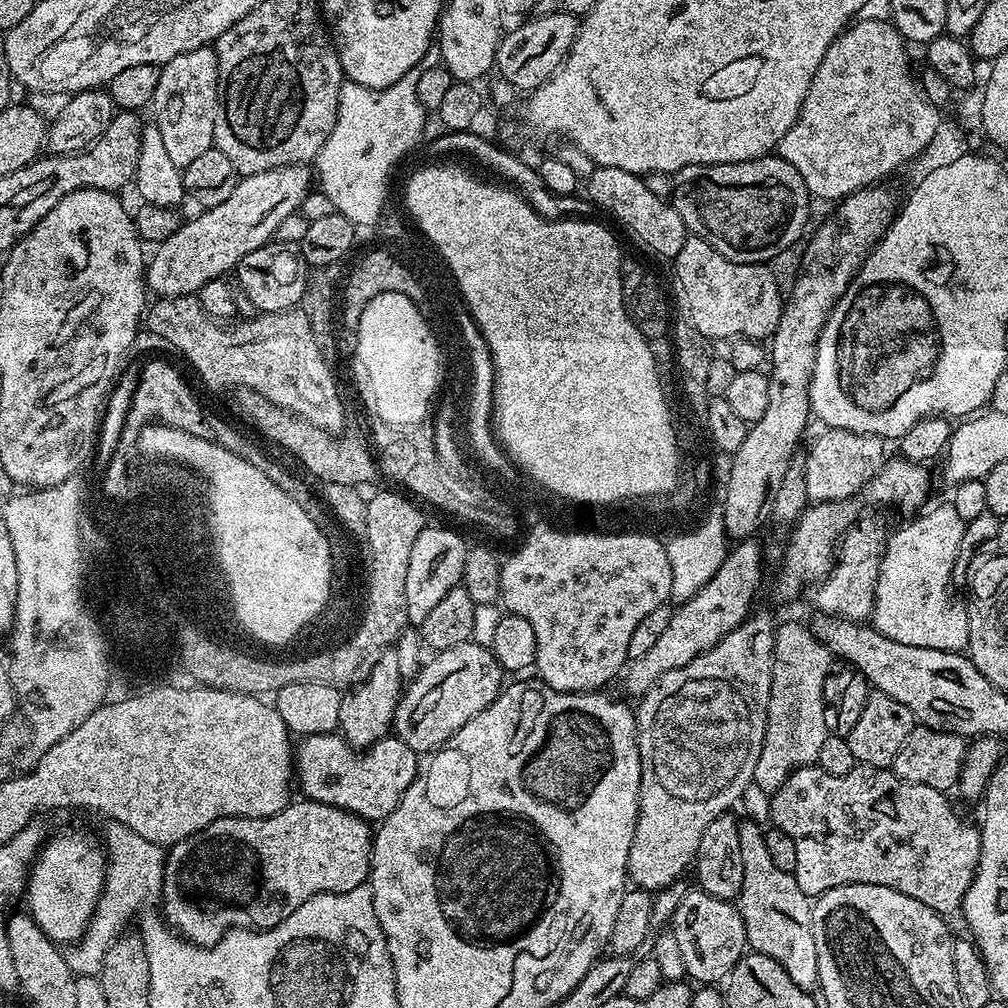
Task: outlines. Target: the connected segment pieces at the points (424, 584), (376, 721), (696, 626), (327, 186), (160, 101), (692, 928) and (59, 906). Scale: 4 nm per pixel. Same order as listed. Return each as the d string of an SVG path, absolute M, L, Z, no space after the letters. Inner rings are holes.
M421 527L410 546L410 558L406 562L406 614L408 623L418 626L442 602L442 598L455 588L461 587L462 570L470 547L452 528Z
M385 650L376 657L368 677L341 695L342 710L338 710L339 735L357 750L368 748L382 737L389 735L393 731L392 719L396 713L396 703L400 700L401 691L402 679L398 672L398 654L395 650Z
M744 538L739 541L736 549L734 547L727 553L725 560L717 570L717 573L701 589L693 594L684 603L673 611L670 623L666 625L664 633L658 637L658 642L654 642L653 648L646 650L642 658L631 661L623 673L624 688L633 698L639 698L647 694L650 686L658 682L658 678L663 672L678 670L678 666L686 666L694 658L698 658L706 650L710 650L723 638L730 630L737 628L742 621L748 619L753 611L752 603L756 600L756 591L760 588L760 548L755 544L755 539Z
M413 70L398 78L398 82L389 88L367 88L351 82L345 82L342 86L334 130L330 130L330 138L326 138L322 150L316 155L314 172L318 177L319 191L324 192L334 202L336 212L352 224L363 226L381 223L385 215L384 203L388 200L388 183L392 180L392 171L396 163L424 136L426 109L418 94L419 77L419 71Z
M205 46L178 54L160 68L158 90L154 90L150 112L156 115L153 116L154 123L162 133L162 143L166 145L168 157L176 168L182 170L190 166L194 158L214 147L214 114L218 114L219 89L220 75L215 47Z
M699 890L685 891L670 921L670 931L686 962L686 973L697 985L716 986L746 954L748 939L740 909L733 901L719 900Z
M84 828L60 832L41 847L26 881L27 911L57 945L68 946L80 939L92 921L100 892L104 889L106 852L101 841Z

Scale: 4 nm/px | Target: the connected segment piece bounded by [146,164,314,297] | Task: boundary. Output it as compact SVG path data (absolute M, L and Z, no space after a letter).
M287 164L274 170L266 170L258 174L243 177L234 186L230 198L213 208L203 209L193 220L185 219L180 228L170 238L159 241L156 253L151 253L146 264L146 284L156 291L157 297L190 296L199 293L206 282L227 277L239 264L240 259L250 250L258 250L263 244L275 237L278 226L282 226L282 218L301 211L304 200L314 188L314 172L308 164Z

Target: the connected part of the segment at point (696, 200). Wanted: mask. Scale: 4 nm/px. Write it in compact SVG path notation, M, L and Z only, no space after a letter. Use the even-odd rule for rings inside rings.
M769 154L737 164L686 166L672 176L670 203L674 210L678 210L678 218L682 218L689 233L710 242L710 246L714 246L718 254L734 262L763 264L782 255L791 244L801 243L805 235L804 227L808 224L810 197L806 182L802 182L802 174L798 174L798 170L794 170L794 166L790 166L790 162L786 162L778 154Z

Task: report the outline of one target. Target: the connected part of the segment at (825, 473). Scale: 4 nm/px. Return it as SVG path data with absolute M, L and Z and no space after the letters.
M824 428L821 436L808 448L808 456L803 457L804 481L809 501L817 504L850 500L863 493L870 478L878 474L883 466L886 453L885 441L874 434L854 434L850 430Z

